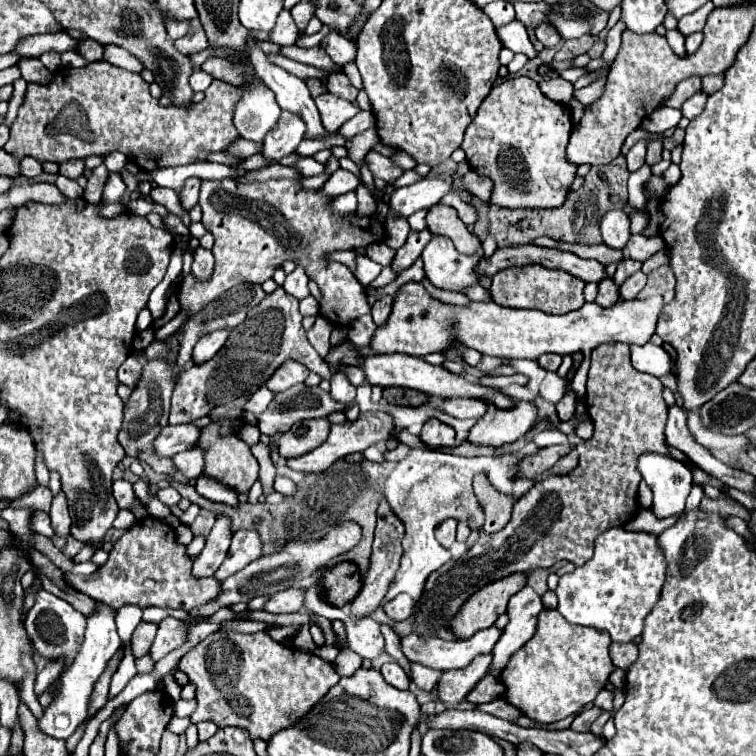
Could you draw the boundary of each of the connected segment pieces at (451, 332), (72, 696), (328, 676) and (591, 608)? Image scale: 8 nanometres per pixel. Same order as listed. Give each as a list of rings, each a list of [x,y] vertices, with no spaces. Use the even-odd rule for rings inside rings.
[[[411,281],[399,289],[389,321],[383,327],[377,327],[373,345],[359,351],[363,357],[371,353],[405,353],[423,357],[427,353],[443,351],[455,341],[461,341],[483,355],[509,359],[539,359],[545,353],[569,355],[577,351],[587,357],[597,345],[603,343],[647,343],[655,333],[661,307],[661,295],[645,301],[621,301],[607,309],[597,303],[585,303],[581,309],[565,315],[547,315],[533,309],[507,309],[497,303],[471,303],[469,307],[457,307],[433,299],[421,283]]]
[[[99,605],[97,609],[87,617],[87,631],[85,631],[85,641],[83,647],[79,651],[79,655],[75,657],[71,669],[67,673],[63,673],[61,677],[61,691],[59,695],[53,699],[53,703],[45,709],[43,719],[39,721],[39,729],[55,739],[69,739],[77,725],[81,721],[85,721],[87,717],[87,703],[89,703],[89,695],[93,691],[95,681],[99,679],[99,675],[105,669],[105,663],[117,653],[117,649],[123,645],[119,635],[117,635],[117,625],[115,625],[115,609],[109,609],[109,605]]]
[[[211,633],[181,659],[179,669],[185,671],[189,681],[197,687],[197,709],[191,715],[193,723],[213,721],[217,727],[245,727],[249,729],[251,739],[261,737],[265,741],[273,733],[285,729],[305,715],[339,681],[333,663],[327,663],[321,657],[299,651],[295,647],[289,649],[273,641],[267,633]]]
[[[618,526],[605,531],[595,541],[595,555],[581,567],[575,567],[573,573],[561,575],[559,585],[555,589],[559,597],[559,611],[561,615],[575,625],[595,627],[599,631],[607,631],[611,641],[627,643],[633,641],[643,631],[643,619],[653,609],[659,599],[661,587],[665,581],[665,557],[661,555],[661,547],[657,543],[657,535],[644,531],[632,532]]]

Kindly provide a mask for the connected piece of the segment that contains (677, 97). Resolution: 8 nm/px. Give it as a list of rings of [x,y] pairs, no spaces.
[[[689,77],[685,81],[681,81],[673,93],[673,97],[669,97],[669,101],[665,105],[669,107],[681,107],[689,97],[693,97],[695,93],[701,91],[701,79],[699,77]]]

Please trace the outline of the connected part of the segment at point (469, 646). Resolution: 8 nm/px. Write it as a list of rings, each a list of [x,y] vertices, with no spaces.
[[[487,627],[469,639],[457,639],[457,641],[445,641],[437,637],[423,639],[411,633],[403,637],[401,643],[403,643],[403,653],[409,661],[417,661],[437,671],[449,671],[449,669],[463,669],[475,657],[491,653],[499,635],[501,631],[495,627]]]

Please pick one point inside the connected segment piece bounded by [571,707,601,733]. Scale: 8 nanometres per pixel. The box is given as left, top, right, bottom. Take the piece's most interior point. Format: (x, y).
(582, 723)

